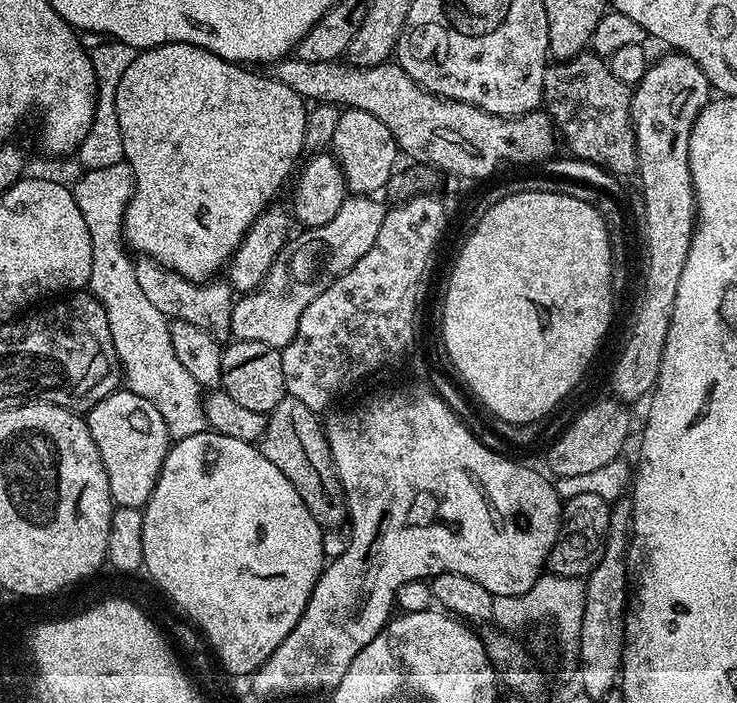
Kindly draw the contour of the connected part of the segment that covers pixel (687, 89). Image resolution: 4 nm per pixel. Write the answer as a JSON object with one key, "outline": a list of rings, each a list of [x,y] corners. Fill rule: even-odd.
{"outline":[[[668,54],[665,60],[660,60],[649,67],[648,73],[642,78],[640,84],[635,85],[632,94],[632,125],[636,135],[636,149],[638,150],[638,177],[640,176],[640,188],[644,191],[644,244],[648,247],[648,269],[644,272],[644,293],[640,296],[640,305],[636,308],[636,321],[632,324],[632,333],[628,336],[628,341],[624,344],[624,349],[620,352],[620,357],[616,360],[616,365],[612,368],[612,388],[615,399],[621,402],[628,400],[643,401],[656,387],[658,370],[662,362],[662,350],[666,346],[666,334],[670,330],[670,322],[674,314],[674,298],[678,298],[678,282],[682,278],[682,266],[686,266],[686,254],[690,254],[690,242],[692,241],[692,231],[696,229],[696,195],[692,185],[692,175],[690,174],[690,134],[694,122],[698,118],[701,110],[708,105],[710,99],[710,85],[706,74],[690,59],[689,56],[679,54]]]}

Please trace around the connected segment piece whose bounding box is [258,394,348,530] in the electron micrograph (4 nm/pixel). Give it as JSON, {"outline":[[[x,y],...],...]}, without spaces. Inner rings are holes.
{"outline":[[[287,394],[272,412],[267,413],[267,417],[268,425],[258,442],[260,452],[270,458],[270,462],[274,462],[274,466],[278,466],[286,478],[290,478],[294,490],[298,490],[298,498],[306,502],[306,510],[314,514],[321,529],[339,529],[348,519],[348,507],[321,417],[312,412],[310,406]]]}

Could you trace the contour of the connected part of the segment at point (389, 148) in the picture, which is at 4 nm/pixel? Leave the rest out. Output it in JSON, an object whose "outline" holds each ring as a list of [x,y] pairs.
{"outline":[[[344,108],[341,111],[330,151],[340,164],[344,175],[344,185],[347,186],[349,193],[358,196],[380,194],[376,192],[382,191],[384,187],[387,189],[397,171],[396,139],[390,134],[390,130],[386,130],[386,126],[382,126],[382,122],[378,122],[374,114],[366,114],[366,110]]]}

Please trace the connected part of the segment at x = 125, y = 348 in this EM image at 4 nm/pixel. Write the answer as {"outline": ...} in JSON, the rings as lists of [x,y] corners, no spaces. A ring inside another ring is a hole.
{"outline":[[[121,162],[114,166],[89,168],[81,173],[76,184],[71,185],[71,190],[74,202],[78,202],[78,210],[82,210],[86,230],[90,230],[92,261],[88,288],[102,306],[102,310],[106,310],[106,322],[110,326],[110,338],[114,342],[116,356],[120,359],[123,383],[127,391],[138,394],[138,398],[146,398],[146,402],[150,402],[150,406],[154,406],[154,410],[162,414],[162,422],[166,422],[169,437],[173,441],[182,442],[190,438],[190,434],[205,431],[208,428],[208,420],[204,416],[200,384],[194,382],[192,375],[182,367],[178,354],[174,354],[170,320],[145,297],[145,292],[138,286],[135,263],[124,243],[124,215],[128,212],[128,203],[134,190],[132,167],[126,162]]]}

